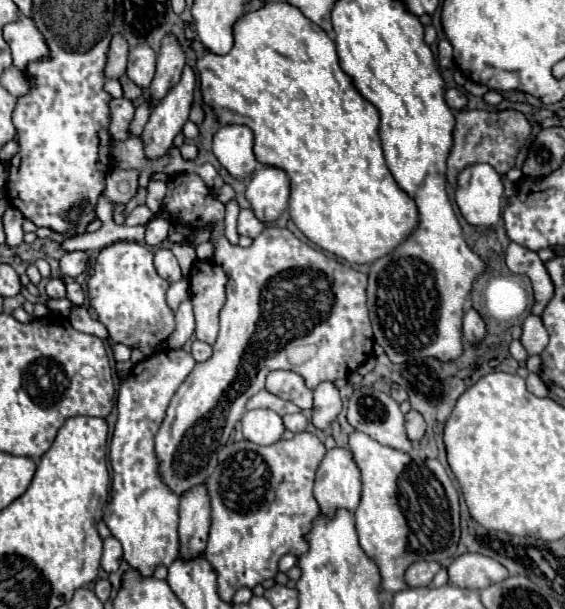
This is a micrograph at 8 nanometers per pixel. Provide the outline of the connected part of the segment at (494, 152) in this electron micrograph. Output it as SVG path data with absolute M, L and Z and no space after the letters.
M458 111L456 127L452 131L452 149L448 155L448 171L446 177L452 185L456 185L458 173L472 163L490 163L500 175L508 173L514 167L514 159L518 149L526 143L530 135L530 123L518 111Z

